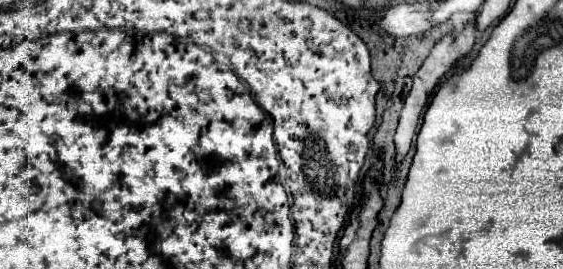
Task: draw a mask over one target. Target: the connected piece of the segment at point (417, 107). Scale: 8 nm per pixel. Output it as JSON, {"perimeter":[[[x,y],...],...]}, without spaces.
{"perimeter":[[[473,18],[473,20],[469,20],[469,22],[465,24],[465,28],[463,28],[457,36],[453,36],[453,34],[443,36],[443,38],[433,46],[433,50],[431,50],[431,54],[427,56],[427,60],[423,62],[421,70],[415,74],[415,78],[413,78],[413,88],[411,88],[409,96],[405,98],[405,106],[403,106],[401,118],[399,118],[399,128],[397,128],[397,134],[395,134],[397,160],[403,160],[403,156],[407,154],[407,150],[409,150],[409,146],[411,146],[411,140],[413,140],[413,134],[415,134],[415,128],[417,128],[417,124],[419,124],[419,116],[421,116],[421,112],[423,112],[423,108],[425,108],[429,96],[431,96],[431,92],[435,90],[437,82],[453,68],[453,64],[455,64],[459,58],[463,58],[463,56],[471,50],[475,38],[477,38],[477,26],[475,26],[475,18]]]}

